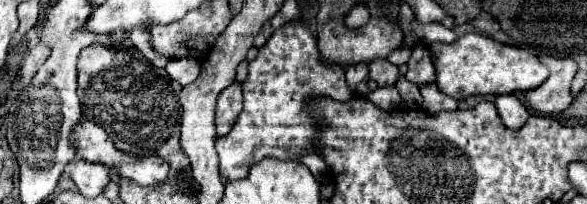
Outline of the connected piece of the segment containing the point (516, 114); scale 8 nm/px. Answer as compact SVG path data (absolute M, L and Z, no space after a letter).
M498 95L494 105L498 109L502 123L510 129L520 129L530 117L528 109L518 101L516 95Z

